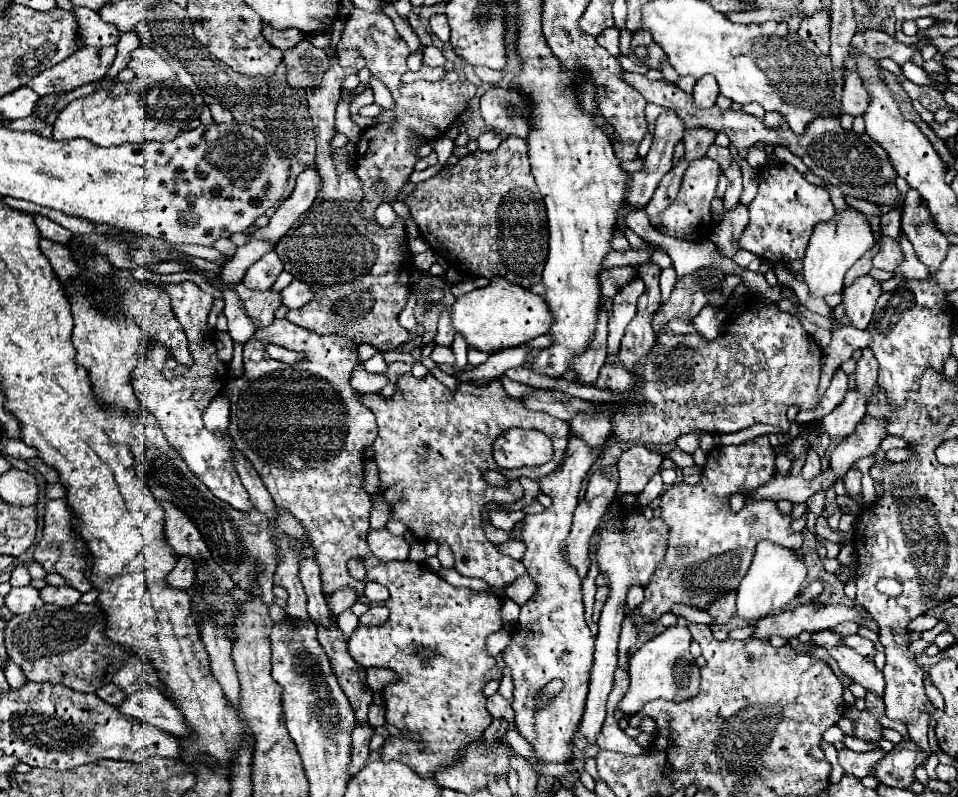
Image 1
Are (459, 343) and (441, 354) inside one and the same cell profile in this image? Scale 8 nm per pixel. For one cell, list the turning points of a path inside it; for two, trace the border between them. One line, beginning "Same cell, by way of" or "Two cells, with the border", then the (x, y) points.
Two cells, with the border (451, 346), (451, 348), (453, 349), (453, 354), (455, 354), (457, 366), (460, 369), (462, 369)

